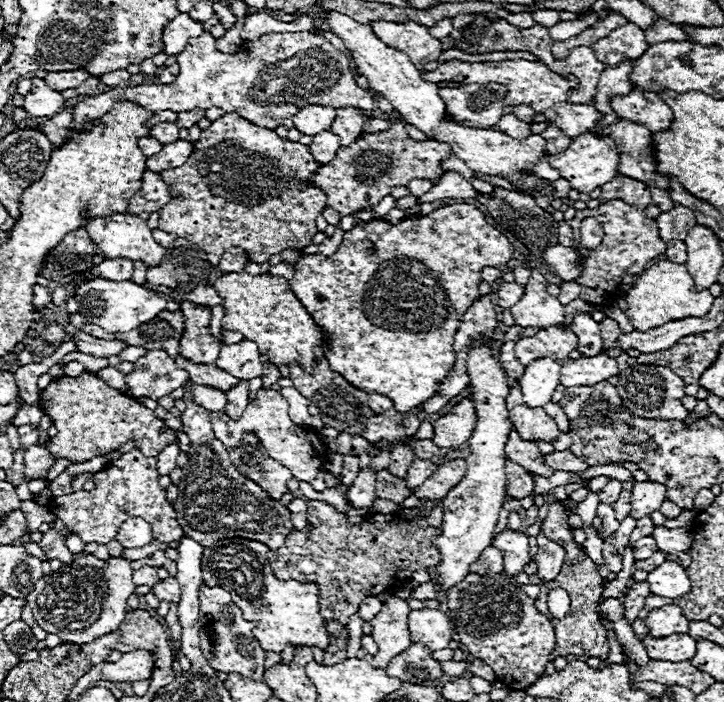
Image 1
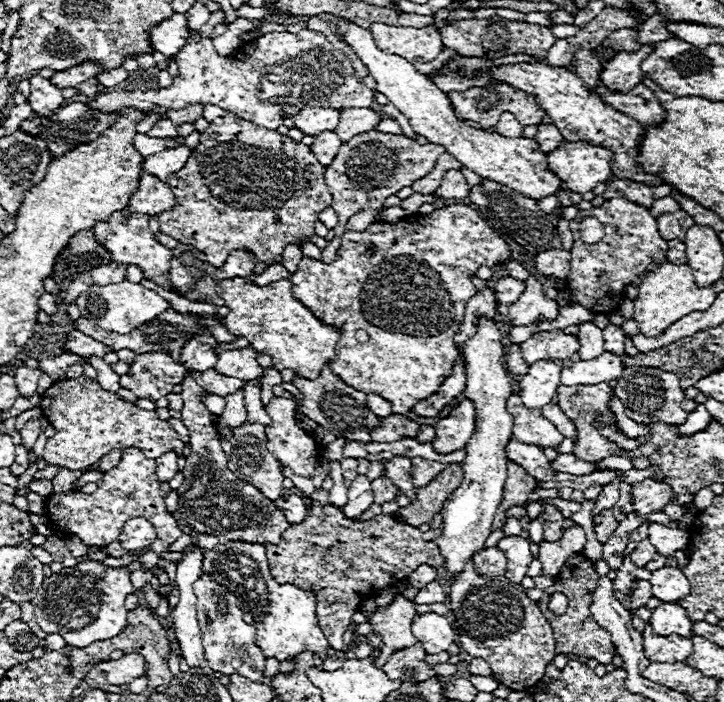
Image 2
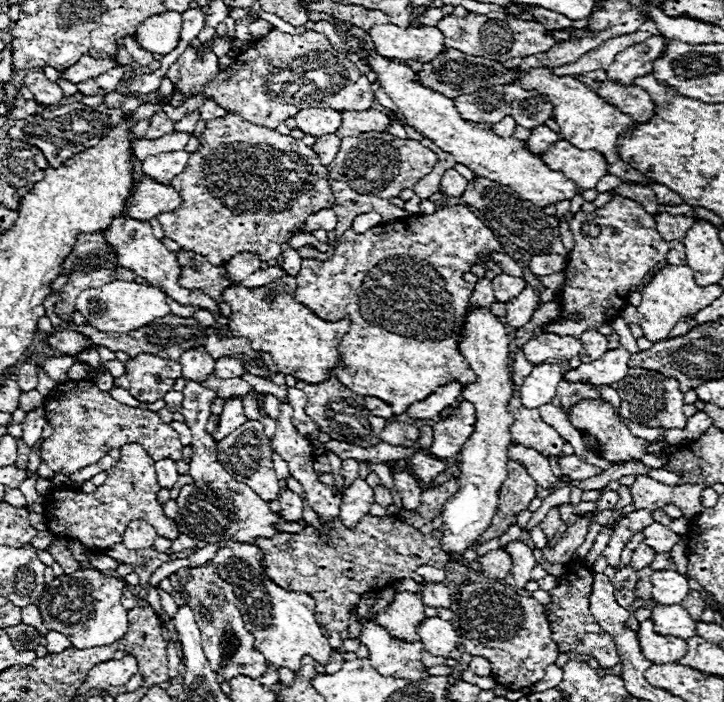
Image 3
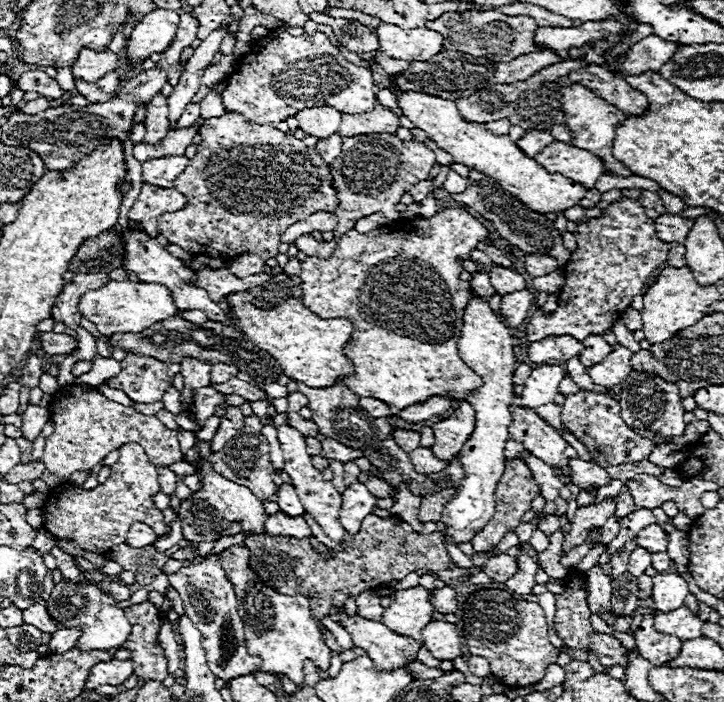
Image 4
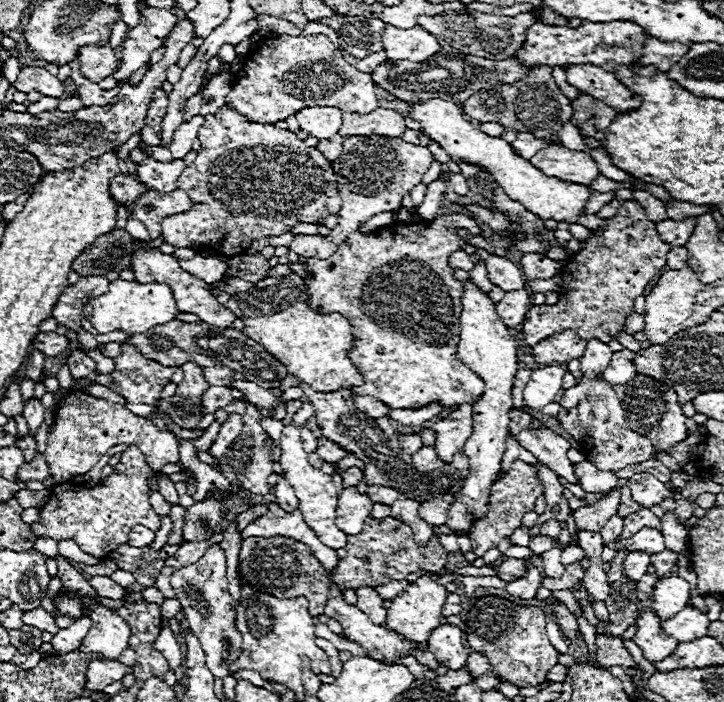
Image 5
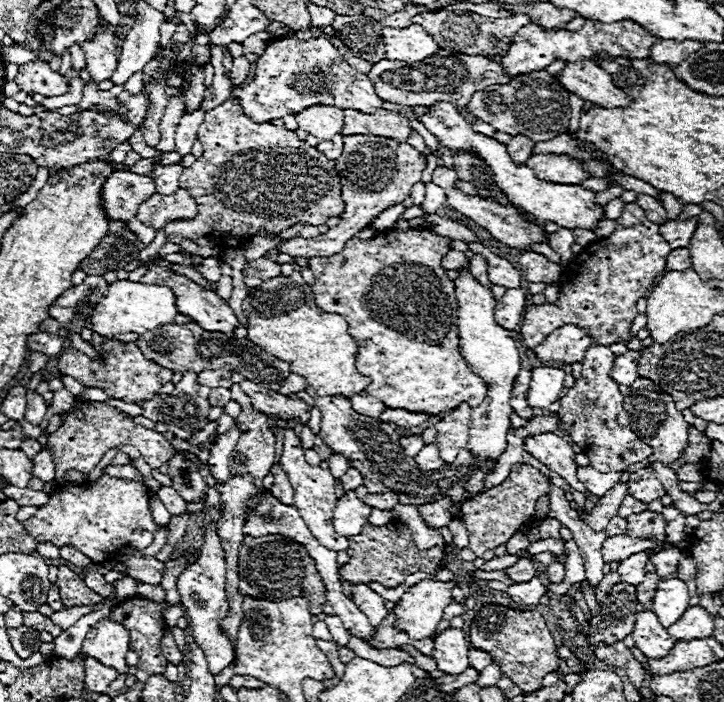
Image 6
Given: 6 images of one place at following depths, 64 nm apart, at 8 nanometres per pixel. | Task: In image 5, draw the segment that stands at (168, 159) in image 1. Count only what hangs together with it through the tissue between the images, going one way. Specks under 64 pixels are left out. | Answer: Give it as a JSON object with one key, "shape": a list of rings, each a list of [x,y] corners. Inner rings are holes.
{"shape":[[[146,158],[144,162],[138,164],[136,172],[146,182],[158,192],[170,192],[176,190],[176,180],[184,172],[186,164],[182,160],[172,160],[172,162],[156,162],[152,158]]]}

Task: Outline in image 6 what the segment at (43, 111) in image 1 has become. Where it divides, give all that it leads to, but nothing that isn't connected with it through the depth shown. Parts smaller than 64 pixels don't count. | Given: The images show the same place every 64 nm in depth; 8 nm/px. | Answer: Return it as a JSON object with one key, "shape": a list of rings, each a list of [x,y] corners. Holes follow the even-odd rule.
{"shape":[[[28,62],[18,66],[16,84],[28,94],[34,92],[46,98],[62,96],[70,88],[68,80],[60,72],[54,72],[48,62]]]}

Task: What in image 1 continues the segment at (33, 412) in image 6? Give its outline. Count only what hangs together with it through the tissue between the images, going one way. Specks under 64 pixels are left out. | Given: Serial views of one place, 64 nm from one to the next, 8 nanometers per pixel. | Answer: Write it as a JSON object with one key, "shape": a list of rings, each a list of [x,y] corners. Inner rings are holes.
{"shape":[[[32,424],[20,426],[20,428],[18,428],[18,434],[20,434],[20,442],[22,442],[22,448],[24,448],[24,450],[38,442],[38,428],[32,426]]]}

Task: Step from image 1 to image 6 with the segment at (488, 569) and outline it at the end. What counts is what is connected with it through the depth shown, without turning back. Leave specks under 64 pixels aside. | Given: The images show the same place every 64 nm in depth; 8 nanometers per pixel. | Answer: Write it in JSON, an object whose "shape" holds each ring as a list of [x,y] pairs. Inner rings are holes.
{"shape":[[[522,558],[518,564],[514,564],[512,568],[506,568],[504,572],[506,572],[514,582],[530,582],[530,578],[538,576],[532,560],[528,560],[528,558]]]}

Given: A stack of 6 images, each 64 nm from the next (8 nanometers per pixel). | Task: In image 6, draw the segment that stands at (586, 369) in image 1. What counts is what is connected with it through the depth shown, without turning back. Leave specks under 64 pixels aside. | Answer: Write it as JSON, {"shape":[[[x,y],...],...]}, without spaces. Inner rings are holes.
{"shape":[[[628,350],[622,356],[616,356],[616,362],[612,366],[612,378],[618,384],[630,386],[638,378],[638,360],[642,356],[642,350]]]}

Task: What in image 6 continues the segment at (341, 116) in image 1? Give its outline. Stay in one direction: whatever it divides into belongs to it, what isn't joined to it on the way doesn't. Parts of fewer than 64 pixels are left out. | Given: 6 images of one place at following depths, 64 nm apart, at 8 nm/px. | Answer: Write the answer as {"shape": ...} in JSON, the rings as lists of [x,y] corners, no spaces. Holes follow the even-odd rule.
{"shape":[[[346,110],[342,136],[348,134],[374,134],[394,138],[396,142],[406,142],[412,128],[410,120],[398,112],[378,110],[378,114],[364,114],[360,110]]]}

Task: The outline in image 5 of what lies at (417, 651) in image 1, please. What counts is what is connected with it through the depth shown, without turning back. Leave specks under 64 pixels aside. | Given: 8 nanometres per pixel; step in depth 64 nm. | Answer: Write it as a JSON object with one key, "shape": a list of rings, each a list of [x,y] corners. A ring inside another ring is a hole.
{"shape":[[[336,584],[330,586],[330,596],[324,614],[336,618],[342,624],[346,638],[366,648],[374,660],[384,658],[392,662],[398,656],[408,656],[410,650],[416,648],[412,640],[402,640],[400,634],[388,632],[384,626],[372,624],[364,612],[360,612],[356,606],[350,606],[344,600],[342,590]]]}

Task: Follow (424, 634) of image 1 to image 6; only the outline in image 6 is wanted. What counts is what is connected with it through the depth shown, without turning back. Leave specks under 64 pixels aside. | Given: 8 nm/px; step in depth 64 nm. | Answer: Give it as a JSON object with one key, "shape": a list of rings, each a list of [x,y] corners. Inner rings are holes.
{"shape":[[[446,628],[442,634],[434,638],[436,642],[436,652],[434,660],[438,664],[438,670],[444,674],[460,674],[466,670],[468,664],[468,634],[460,628]]]}

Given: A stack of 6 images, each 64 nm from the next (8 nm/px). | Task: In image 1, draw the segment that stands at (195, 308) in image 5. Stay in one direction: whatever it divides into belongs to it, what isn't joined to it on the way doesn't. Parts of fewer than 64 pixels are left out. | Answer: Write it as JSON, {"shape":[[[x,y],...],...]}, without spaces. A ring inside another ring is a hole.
{"shape":[[[112,214],[110,218],[92,218],[86,226],[84,226],[90,234],[90,238],[94,238],[94,242],[98,242],[98,248],[102,250],[102,254],[106,254],[106,258],[126,258],[126,260],[142,260],[148,268],[150,266],[160,266],[166,248],[162,248],[154,238],[152,238],[152,230],[146,224],[146,216],[130,216],[130,214]]]}

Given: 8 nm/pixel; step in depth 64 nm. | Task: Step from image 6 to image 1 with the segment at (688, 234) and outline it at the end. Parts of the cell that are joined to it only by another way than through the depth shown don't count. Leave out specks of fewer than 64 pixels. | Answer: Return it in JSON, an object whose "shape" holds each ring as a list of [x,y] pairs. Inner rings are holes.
{"shape":[[[674,206],[668,212],[662,212],[658,218],[658,232],[662,234],[664,242],[670,240],[684,240],[688,230],[696,226],[696,218],[690,210],[686,210],[684,206]]]}

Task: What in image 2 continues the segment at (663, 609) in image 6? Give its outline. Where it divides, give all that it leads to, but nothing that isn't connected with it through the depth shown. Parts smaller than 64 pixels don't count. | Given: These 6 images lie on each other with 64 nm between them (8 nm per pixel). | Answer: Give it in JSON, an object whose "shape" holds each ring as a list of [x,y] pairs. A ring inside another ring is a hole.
{"shape":[[[664,566],[650,576],[652,594],[662,602],[678,602],[690,594],[690,582],[680,568]]]}

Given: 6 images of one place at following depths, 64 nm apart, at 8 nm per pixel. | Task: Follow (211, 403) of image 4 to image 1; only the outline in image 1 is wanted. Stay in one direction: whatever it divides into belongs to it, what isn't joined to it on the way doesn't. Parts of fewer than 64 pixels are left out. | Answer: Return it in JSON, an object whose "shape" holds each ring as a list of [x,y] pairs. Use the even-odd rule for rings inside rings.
{"shape":[[[192,380],[186,382],[182,398],[186,402],[186,410],[180,420],[190,438],[190,446],[198,448],[198,454],[188,454],[188,462],[182,466],[182,480],[178,484],[180,496],[174,502],[176,518],[184,534],[200,542],[204,548],[214,546],[224,538],[248,538],[270,548],[280,548],[286,534],[294,528],[290,512],[278,500],[272,500],[256,482],[250,482],[234,470],[224,444],[212,432],[210,412],[194,402],[192,386]]]}

